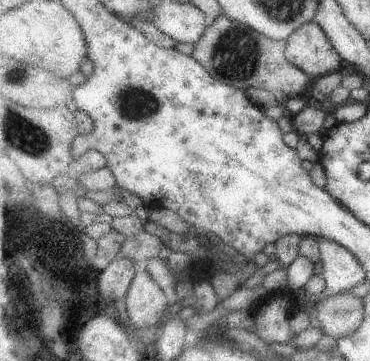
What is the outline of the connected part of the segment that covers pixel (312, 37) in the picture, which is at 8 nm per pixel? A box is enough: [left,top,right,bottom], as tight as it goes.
[287,21,345,79]

